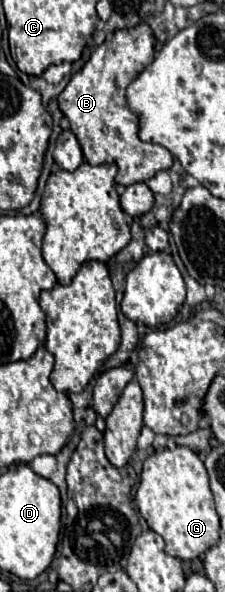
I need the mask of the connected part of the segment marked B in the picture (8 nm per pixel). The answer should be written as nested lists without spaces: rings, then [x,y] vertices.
[[[144,22],[134,28],[116,30],[110,40],[92,52],[84,68],[70,76],[70,82],[58,94],[58,106],[70,120],[72,132],[82,146],[84,160],[88,164],[116,164],[116,184],[122,186],[148,182],[156,172],[172,166],[172,154],[164,146],[148,144],[138,138],[140,118],[126,102],[126,88],[140,74],[140,70],[152,62],[154,44],[156,38],[152,28]]]

